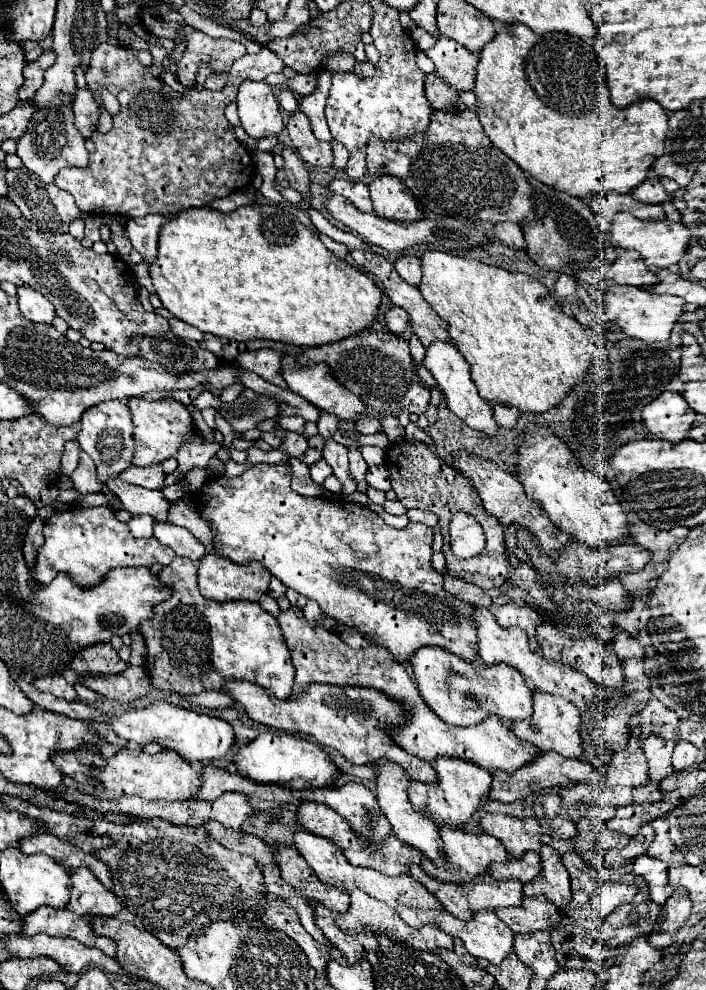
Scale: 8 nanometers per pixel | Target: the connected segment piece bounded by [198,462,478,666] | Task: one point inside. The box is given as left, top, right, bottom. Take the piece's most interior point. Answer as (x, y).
(376, 579)

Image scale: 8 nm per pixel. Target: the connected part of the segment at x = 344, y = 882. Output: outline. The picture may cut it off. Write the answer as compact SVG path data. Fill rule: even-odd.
M298 830L296 832L296 850L304 856L304 860L312 866L312 870L316 872L316 876L320 878L320 882L330 884L334 888L352 892L354 888L364 890L368 896L374 896L382 902L386 902L390 908L396 906L412 906L412 908L428 908L428 910L442 910L442 904L412 876L386 876L382 872L376 872L372 868L364 868L364 866L352 866L348 864L348 860L344 860L344 854L340 852L340 848L336 848L336 844L332 844L330 840L324 840L320 836L312 836L310 832Z

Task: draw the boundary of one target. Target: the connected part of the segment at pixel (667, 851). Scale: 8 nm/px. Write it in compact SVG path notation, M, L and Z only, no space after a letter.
M658 818L652 826L654 826L654 830L656 830L656 840L652 842L648 854L650 854L652 858L668 860L670 854L676 852L676 846L674 846L674 844L670 842L670 838L668 838L668 830L670 830L670 826L668 826L666 818Z

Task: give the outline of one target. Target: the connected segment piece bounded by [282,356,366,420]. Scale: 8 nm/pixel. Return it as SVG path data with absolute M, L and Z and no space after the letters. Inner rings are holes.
M284 356L284 366L282 366L282 376L288 382L288 388L292 392L306 398L308 402L312 402L320 410L334 414L340 420L356 420L360 414L366 412L362 400L358 396L354 396L350 390L346 390L338 380L334 380L328 366L314 364L314 366L308 366L308 368L298 368L298 366L294 366L294 362L296 362L294 356Z

